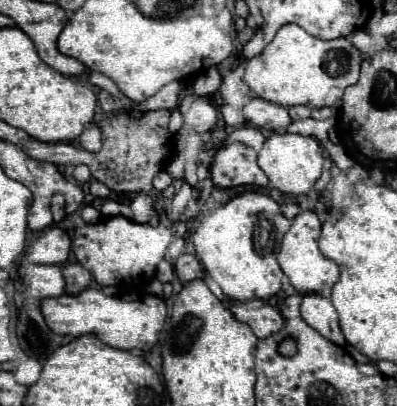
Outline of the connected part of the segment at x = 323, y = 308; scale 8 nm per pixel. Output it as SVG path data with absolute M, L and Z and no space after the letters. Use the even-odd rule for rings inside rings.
M306 293L302 297L302 305L300 305L300 317L312 325L314 329L318 329L324 337L328 337L330 341L334 341L336 345L344 347L346 339L338 327L338 313L334 309L334 305L318 295L318 293Z

